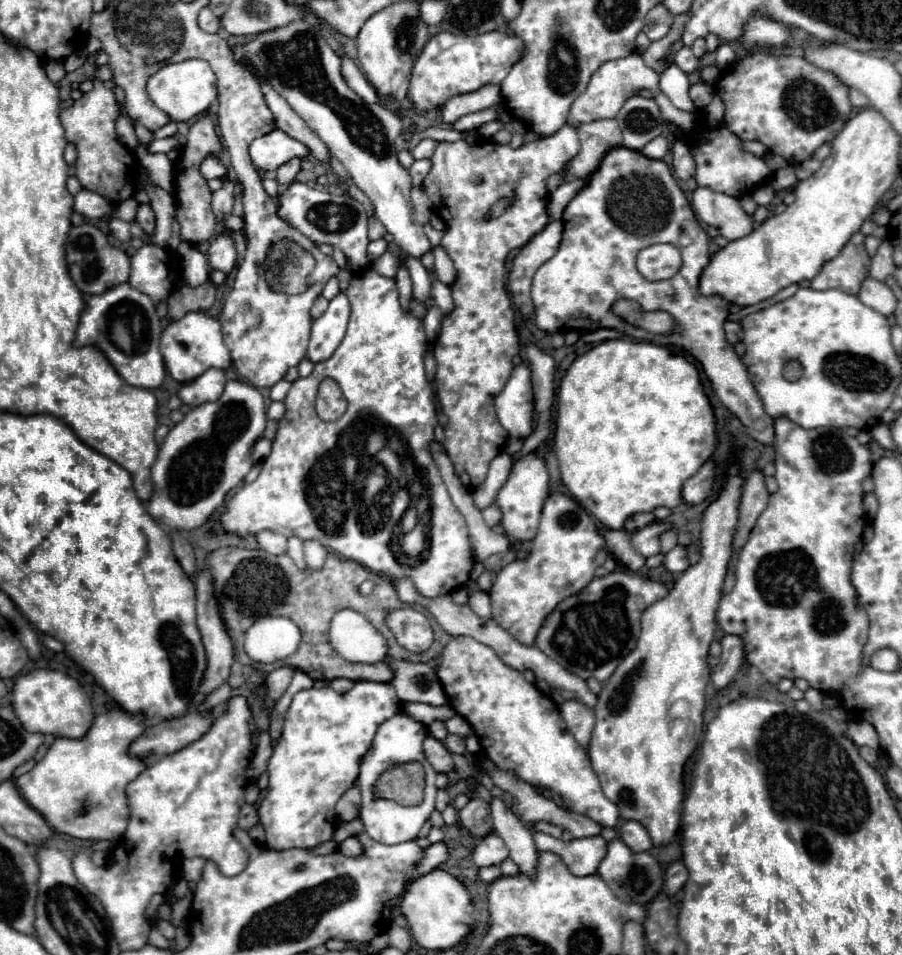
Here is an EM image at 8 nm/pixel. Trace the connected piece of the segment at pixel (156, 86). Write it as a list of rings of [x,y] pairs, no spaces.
[[[185,60],[177,64],[165,64],[147,82],[149,98],[173,120],[193,120],[203,114],[217,98],[217,78],[205,60]]]

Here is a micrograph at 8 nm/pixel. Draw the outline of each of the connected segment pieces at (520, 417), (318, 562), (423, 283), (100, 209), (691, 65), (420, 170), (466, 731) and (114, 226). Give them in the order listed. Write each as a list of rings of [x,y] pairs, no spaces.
[[[527,364],[513,370],[507,386],[495,398],[495,412],[509,436],[525,440],[533,434],[533,392]]]
[[[305,540],[303,542],[303,554],[309,568],[319,570],[327,558],[327,550],[317,540]]]
[[[405,256],[403,264],[405,264],[405,268],[411,276],[411,282],[413,282],[413,298],[427,304],[431,300],[431,280],[429,280],[425,266],[415,256]]]
[[[81,190],[73,198],[73,210],[83,214],[89,220],[99,220],[99,218],[111,214],[113,206],[107,204],[107,200],[103,200],[103,196],[99,196],[91,190]]]
[[[683,46],[679,52],[677,52],[677,56],[675,56],[675,64],[683,70],[683,72],[695,72],[697,68],[699,68],[699,60],[695,58],[695,54],[691,52],[691,48],[687,48],[687,46]]]
[[[415,160],[413,166],[409,168],[409,174],[413,178],[413,186],[421,186],[421,182],[429,174],[429,170],[431,170],[431,160]]]
[[[459,714],[453,716],[451,720],[447,720],[445,726],[447,726],[447,730],[449,730],[451,734],[459,734],[459,736],[463,736],[463,738],[467,738],[469,734],[473,734],[471,724],[469,724],[463,716],[459,716]]]
[[[111,220],[109,222],[109,230],[115,238],[119,238],[119,242],[127,242],[131,238],[131,232],[129,232],[129,222],[123,222],[123,220]]]

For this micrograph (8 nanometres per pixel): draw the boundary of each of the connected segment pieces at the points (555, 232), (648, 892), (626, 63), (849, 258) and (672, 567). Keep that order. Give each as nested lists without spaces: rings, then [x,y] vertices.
[[[551,220],[539,234],[535,234],[515,256],[511,272],[509,272],[509,292],[513,296],[513,304],[521,312],[523,318],[535,318],[535,308],[529,296],[531,280],[537,268],[555,254],[555,246],[551,242],[559,242],[563,234],[563,224]]]
[[[619,838],[609,842],[607,856],[603,858],[597,874],[623,902],[639,902],[647,906],[663,888],[663,868],[659,866],[659,862],[649,852],[631,852]]]
[[[633,52],[631,56],[623,58],[623,60],[611,60],[607,64],[603,64],[591,78],[587,90],[573,102],[567,124],[573,128],[579,128],[581,124],[587,122],[595,122],[601,118],[615,118],[619,108],[625,104],[625,100],[629,100],[631,96],[635,96],[639,90],[647,90],[647,88],[659,88],[659,78],[657,74],[647,68],[641,60],[641,56],[637,52]]]
[[[861,232],[851,236],[843,250],[823,264],[821,272],[811,280],[811,288],[815,290],[837,288],[847,294],[857,294],[861,282],[869,276],[869,256],[865,252],[863,242],[865,236]]]
[[[677,544],[677,546],[675,546],[671,552],[667,552],[667,554],[665,554],[665,562],[663,562],[663,566],[665,566],[669,572],[673,572],[673,574],[687,570],[687,568],[689,568],[687,548]]]

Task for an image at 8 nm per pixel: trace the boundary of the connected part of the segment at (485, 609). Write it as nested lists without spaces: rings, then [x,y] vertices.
[[[467,588],[467,604],[473,608],[473,612],[481,618],[491,618],[491,602],[489,594],[481,590],[469,590]]]

